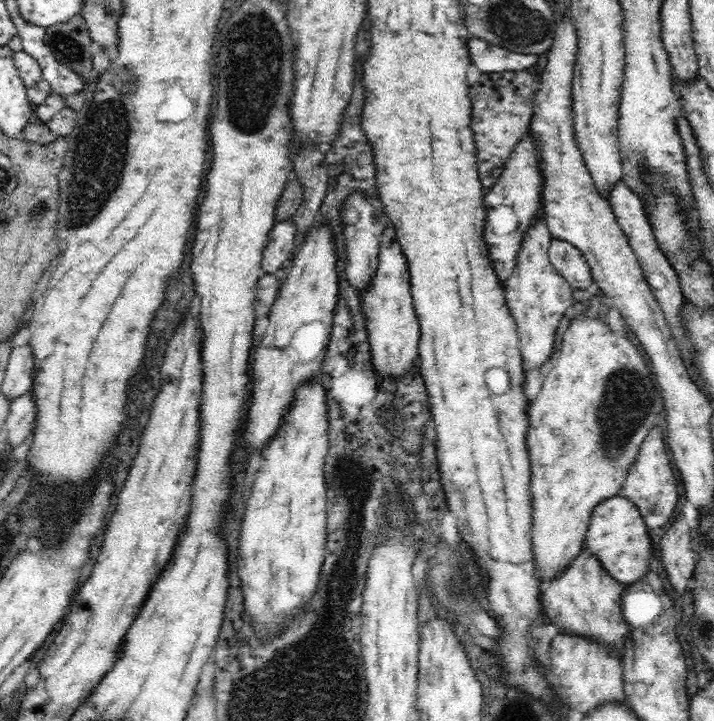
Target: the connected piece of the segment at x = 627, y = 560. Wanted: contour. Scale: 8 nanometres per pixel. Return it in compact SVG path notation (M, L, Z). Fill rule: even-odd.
M613 496L606 502L598 504L592 522L588 528L586 542L588 550L596 556L597 560L602 562L606 572L610 573L620 584L632 586L638 580L646 577L648 570L652 569L651 563L654 561L652 556L652 540L648 536L646 522L642 520L638 508L634 506L628 498L622 496Z

